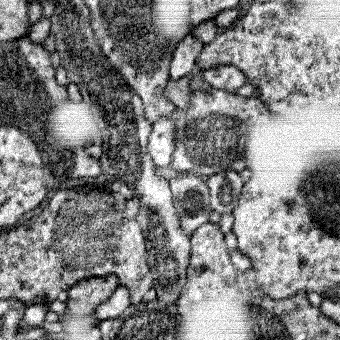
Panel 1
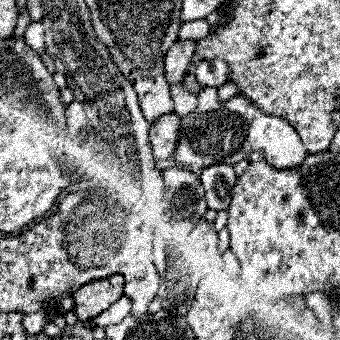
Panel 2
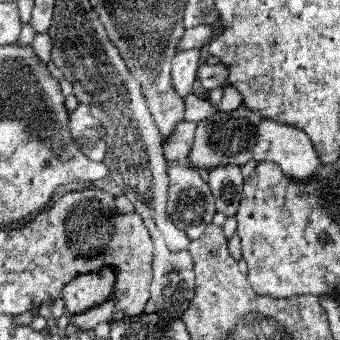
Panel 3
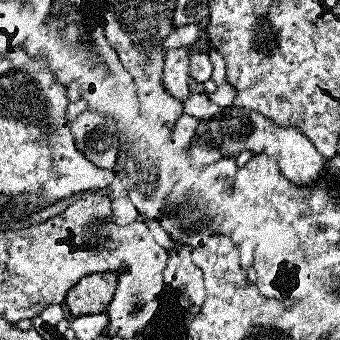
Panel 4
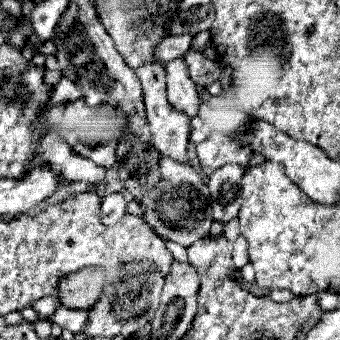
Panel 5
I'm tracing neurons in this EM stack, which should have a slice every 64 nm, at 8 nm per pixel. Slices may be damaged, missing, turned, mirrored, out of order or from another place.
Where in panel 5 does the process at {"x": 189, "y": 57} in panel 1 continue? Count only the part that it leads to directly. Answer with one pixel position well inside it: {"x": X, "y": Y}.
{"x": 181, "y": 90}

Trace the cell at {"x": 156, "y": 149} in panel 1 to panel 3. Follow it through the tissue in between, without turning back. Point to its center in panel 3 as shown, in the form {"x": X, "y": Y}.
{"x": 178, "y": 149}

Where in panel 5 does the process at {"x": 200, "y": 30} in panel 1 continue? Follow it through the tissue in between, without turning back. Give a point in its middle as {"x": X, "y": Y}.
{"x": 174, "y": 47}

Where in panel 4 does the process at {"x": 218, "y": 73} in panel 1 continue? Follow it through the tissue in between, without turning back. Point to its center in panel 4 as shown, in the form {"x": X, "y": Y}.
{"x": 201, "y": 67}

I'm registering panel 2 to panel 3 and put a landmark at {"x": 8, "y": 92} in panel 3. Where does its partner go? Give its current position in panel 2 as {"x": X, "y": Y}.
{"x": 0, "y": 92}

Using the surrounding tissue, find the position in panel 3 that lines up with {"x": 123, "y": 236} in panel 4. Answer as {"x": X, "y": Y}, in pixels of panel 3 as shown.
{"x": 117, "y": 230}

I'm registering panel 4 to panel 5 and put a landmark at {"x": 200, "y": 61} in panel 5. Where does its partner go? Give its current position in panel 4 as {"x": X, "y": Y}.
{"x": 194, "y": 55}

